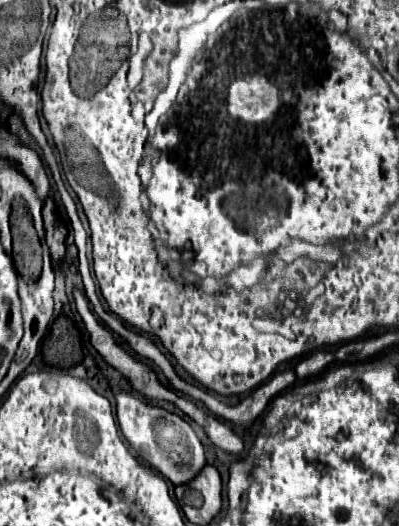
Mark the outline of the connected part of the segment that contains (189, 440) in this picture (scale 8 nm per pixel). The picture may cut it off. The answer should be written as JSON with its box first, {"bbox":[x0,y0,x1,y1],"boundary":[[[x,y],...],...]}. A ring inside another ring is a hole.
{"bbox":[116,392,206,484],"boundary":[[[126,392],[116,394],[116,412],[118,412],[118,422],[122,428],[122,434],[132,444],[132,448],[138,452],[138,456],[144,458],[144,462],[148,466],[156,468],[172,484],[190,482],[206,466],[204,448],[202,448],[198,436],[194,434],[192,426],[186,420],[182,420],[180,416],[160,410],[158,406],[154,406],[146,400],[138,400]]]}

